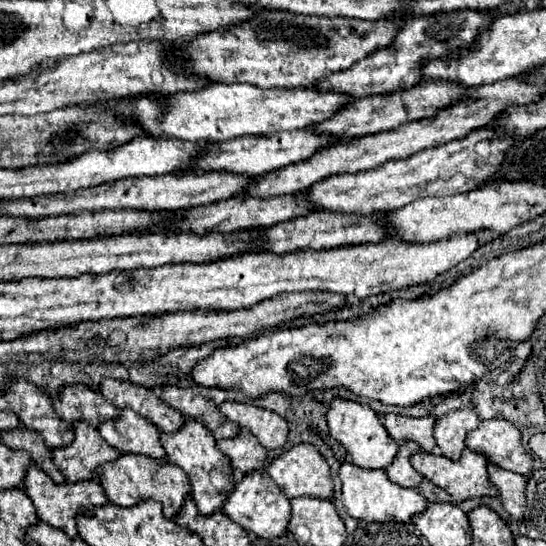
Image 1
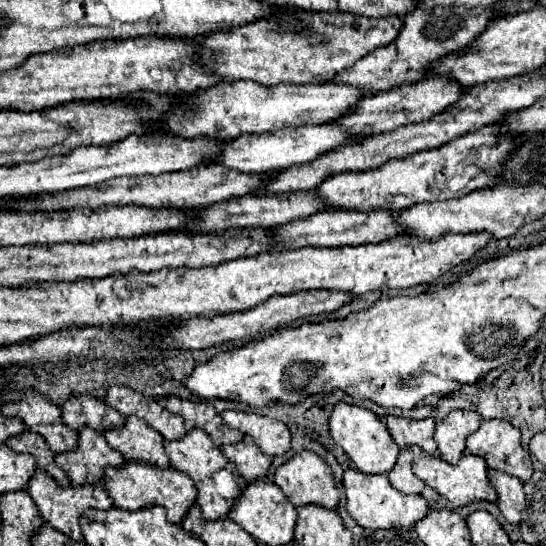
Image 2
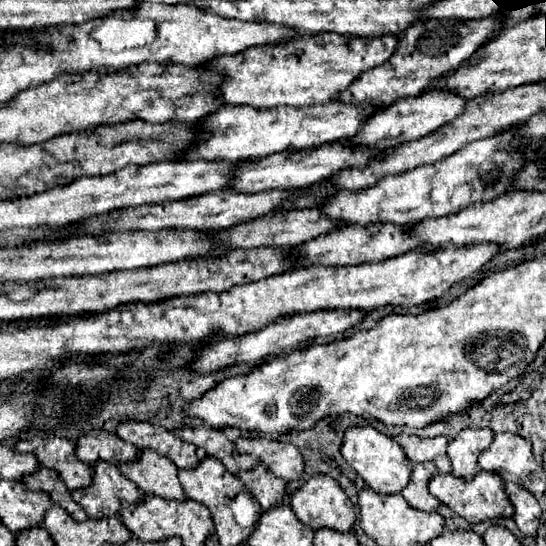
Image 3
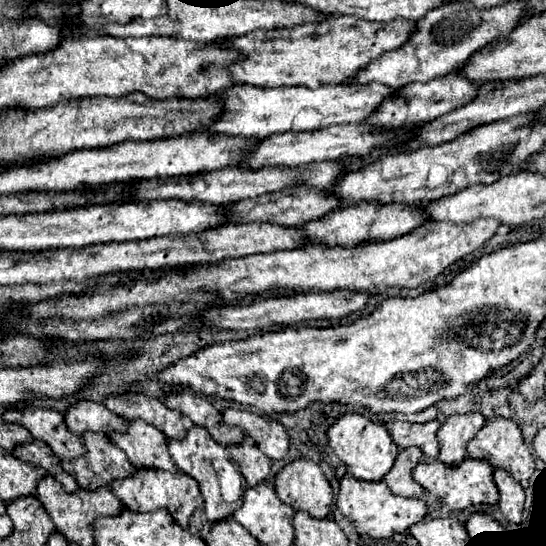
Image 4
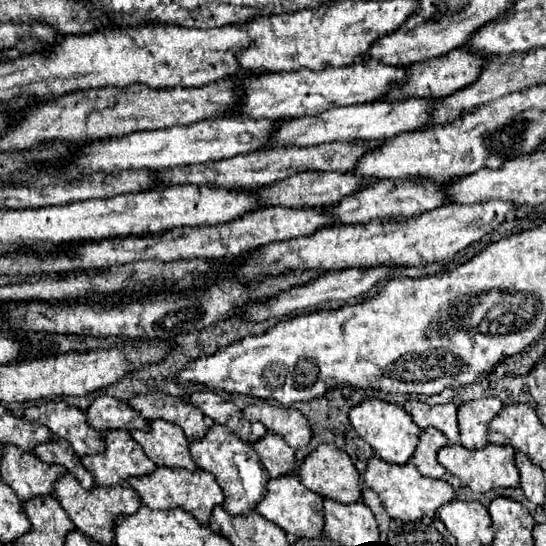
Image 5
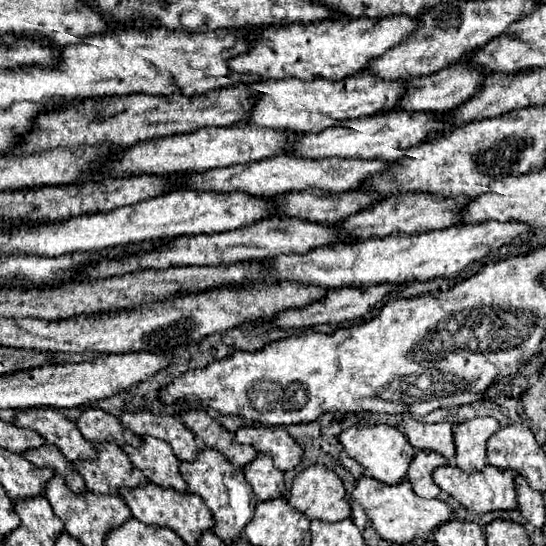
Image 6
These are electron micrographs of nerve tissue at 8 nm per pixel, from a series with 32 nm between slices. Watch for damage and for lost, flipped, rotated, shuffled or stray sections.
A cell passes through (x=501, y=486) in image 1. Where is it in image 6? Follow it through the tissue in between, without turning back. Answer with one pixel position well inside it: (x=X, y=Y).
(x=531, y=503)

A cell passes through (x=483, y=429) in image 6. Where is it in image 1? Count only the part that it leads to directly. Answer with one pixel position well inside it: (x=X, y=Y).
(x=450, y=430)

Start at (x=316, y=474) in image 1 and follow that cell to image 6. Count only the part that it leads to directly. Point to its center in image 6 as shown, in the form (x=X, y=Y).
(x=314, y=490)

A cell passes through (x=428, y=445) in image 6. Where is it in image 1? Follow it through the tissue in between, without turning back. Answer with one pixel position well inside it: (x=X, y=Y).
(x=403, y=429)

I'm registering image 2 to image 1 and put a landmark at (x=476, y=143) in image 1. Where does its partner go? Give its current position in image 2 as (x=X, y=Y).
(x=469, y=146)

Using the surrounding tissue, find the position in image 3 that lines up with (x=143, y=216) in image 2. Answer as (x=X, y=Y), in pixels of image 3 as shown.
(x=145, y=245)

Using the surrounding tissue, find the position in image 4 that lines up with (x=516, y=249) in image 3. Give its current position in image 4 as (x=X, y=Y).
(x=513, y=230)

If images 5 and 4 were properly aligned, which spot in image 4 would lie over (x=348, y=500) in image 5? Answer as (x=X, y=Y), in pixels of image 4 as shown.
(x=320, y=517)

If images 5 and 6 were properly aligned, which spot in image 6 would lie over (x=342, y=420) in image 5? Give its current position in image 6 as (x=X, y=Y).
(x=332, y=439)

